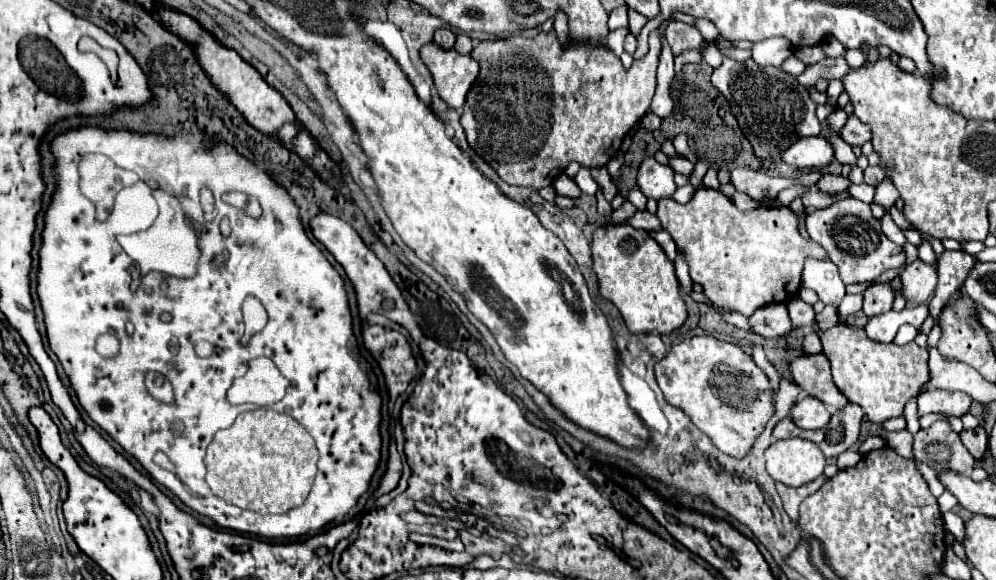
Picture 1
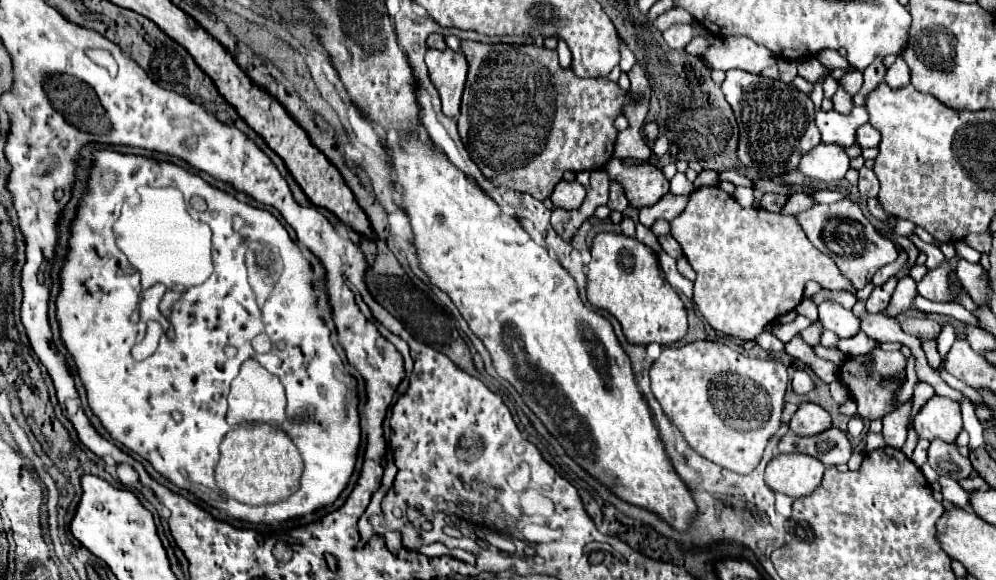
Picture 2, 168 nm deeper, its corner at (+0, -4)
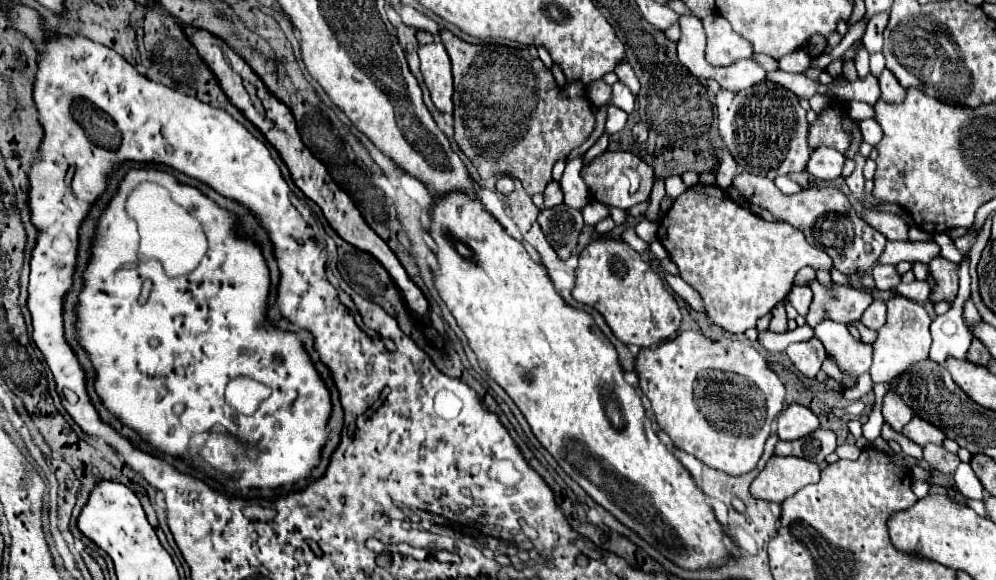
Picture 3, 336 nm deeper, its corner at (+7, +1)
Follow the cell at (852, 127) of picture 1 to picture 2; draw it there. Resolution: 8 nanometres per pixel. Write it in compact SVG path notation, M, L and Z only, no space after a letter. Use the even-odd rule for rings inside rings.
M870 123L858 127L856 137L858 137L860 147L878 147L878 143L880 143L880 131L876 131Z

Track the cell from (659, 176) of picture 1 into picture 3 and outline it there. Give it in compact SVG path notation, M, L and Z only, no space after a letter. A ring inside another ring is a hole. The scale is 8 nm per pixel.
M603 152L601 156L597 156L589 166L585 166L581 170L581 176L585 180L585 184L589 186L589 192L591 196L597 200L597 202L603 202L603 204L609 204L609 206L617 206L617 208L623 208L623 210L629 210L631 206L639 204L639 202L645 202L651 194L651 188L653 188L653 168L649 164L645 164L643 160L639 160L637 156L633 156L631 152ZM625 170L637 170L639 176L641 176L641 186L637 192L629 192L629 178L623 174Z

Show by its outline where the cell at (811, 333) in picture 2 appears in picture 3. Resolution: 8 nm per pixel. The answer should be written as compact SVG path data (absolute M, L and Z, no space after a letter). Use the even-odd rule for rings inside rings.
M779 304L777 310L773 310L771 314L773 314L773 320L771 320L769 330L771 332L787 332L787 314L785 314L783 304Z

